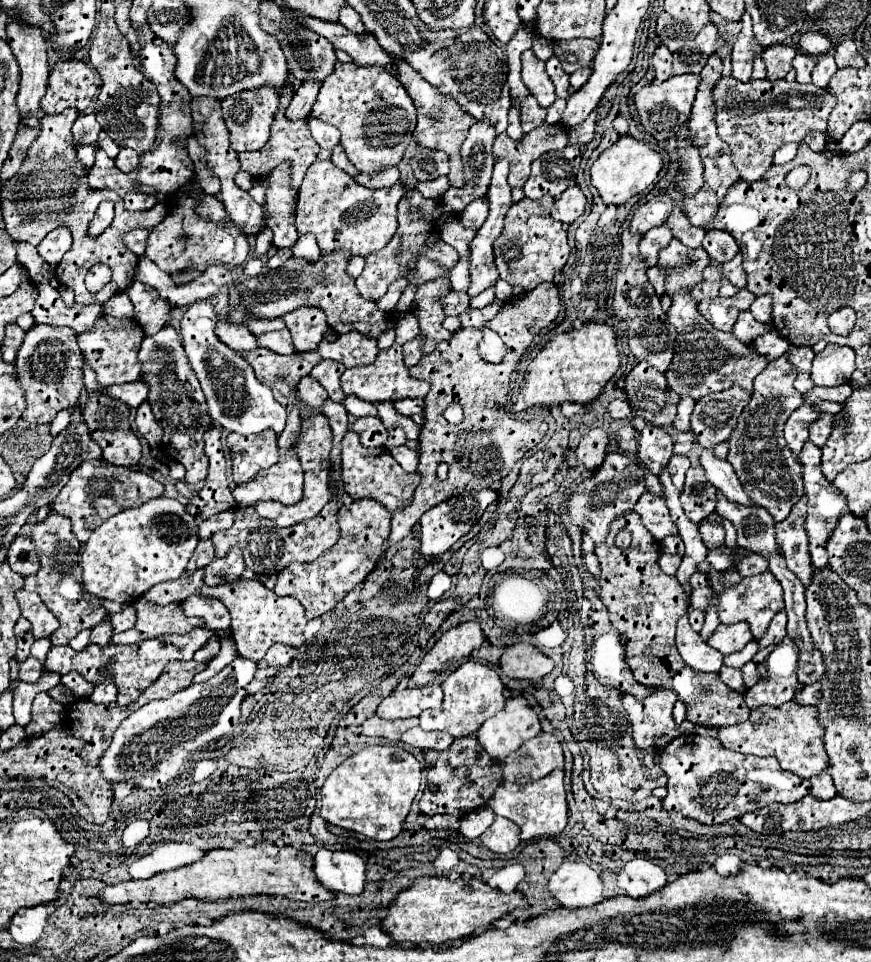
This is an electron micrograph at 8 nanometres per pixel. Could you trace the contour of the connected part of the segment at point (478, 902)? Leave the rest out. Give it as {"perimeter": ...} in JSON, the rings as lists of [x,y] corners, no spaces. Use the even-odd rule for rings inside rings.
{"perimeter":[[[420,877],[412,887],[400,891],[394,903],[388,907],[382,919],[382,931],[392,937],[394,943],[432,943],[442,945],[456,939],[470,937],[480,927],[490,927],[494,919],[500,919],[514,909],[524,909],[528,903],[522,893],[502,893],[490,889],[480,879],[448,879],[448,877]]]}

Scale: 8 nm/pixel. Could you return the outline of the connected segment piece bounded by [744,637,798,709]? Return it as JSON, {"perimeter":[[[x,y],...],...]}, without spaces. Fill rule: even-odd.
{"perimeter":[[[784,639],[766,659],[768,669],[768,681],[760,679],[750,691],[746,691],[746,705],[750,709],[758,707],[780,707],[794,699],[794,687],[796,687],[796,665],[798,665],[798,653],[792,639]]]}

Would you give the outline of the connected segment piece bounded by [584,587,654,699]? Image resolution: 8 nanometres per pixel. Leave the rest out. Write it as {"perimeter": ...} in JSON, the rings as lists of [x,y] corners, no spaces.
{"perimeter":[[[586,587],[584,593],[586,593],[586,599],[592,603],[592,609],[590,609],[590,619],[592,619],[592,629],[594,629],[592,671],[594,671],[596,679],[598,679],[602,685],[614,685],[620,693],[632,693],[636,699],[644,699],[644,697],[652,695],[654,689],[636,683],[630,667],[626,665],[626,661],[624,661],[624,645],[622,645],[622,641],[620,641],[620,635],[616,633],[616,629],[612,627],[612,623],[610,623],[610,619],[608,619],[608,611],[606,611],[604,603],[600,601],[600,597],[598,597],[590,587]]]}

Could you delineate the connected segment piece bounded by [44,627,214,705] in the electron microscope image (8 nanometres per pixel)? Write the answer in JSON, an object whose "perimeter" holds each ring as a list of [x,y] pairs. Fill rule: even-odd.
{"perimeter":[[[194,629],[192,633],[186,635],[166,635],[166,637],[156,637],[156,639],[148,639],[148,641],[140,641],[136,645],[108,645],[108,647],[98,647],[98,645],[88,645],[84,651],[76,652],[70,645],[62,645],[62,647],[50,647],[46,661],[44,661],[44,669],[46,671],[54,671],[58,675],[66,675],[71,671],[78,671],[80,675],[84,675],[84,679],[96,683],[100,681],[100,677],[104,677],[104,667],[106,673],[112,673],[112,677],[116,677],[116,685],[118,685],[118,705],[128,705],[132,703],[142,691],[146,691],[162,673],[162,669],[170,663],[170,661],[190,661],[194,657],[194,653],[208,641],[208,637],[214,631],[210,629]]]}

